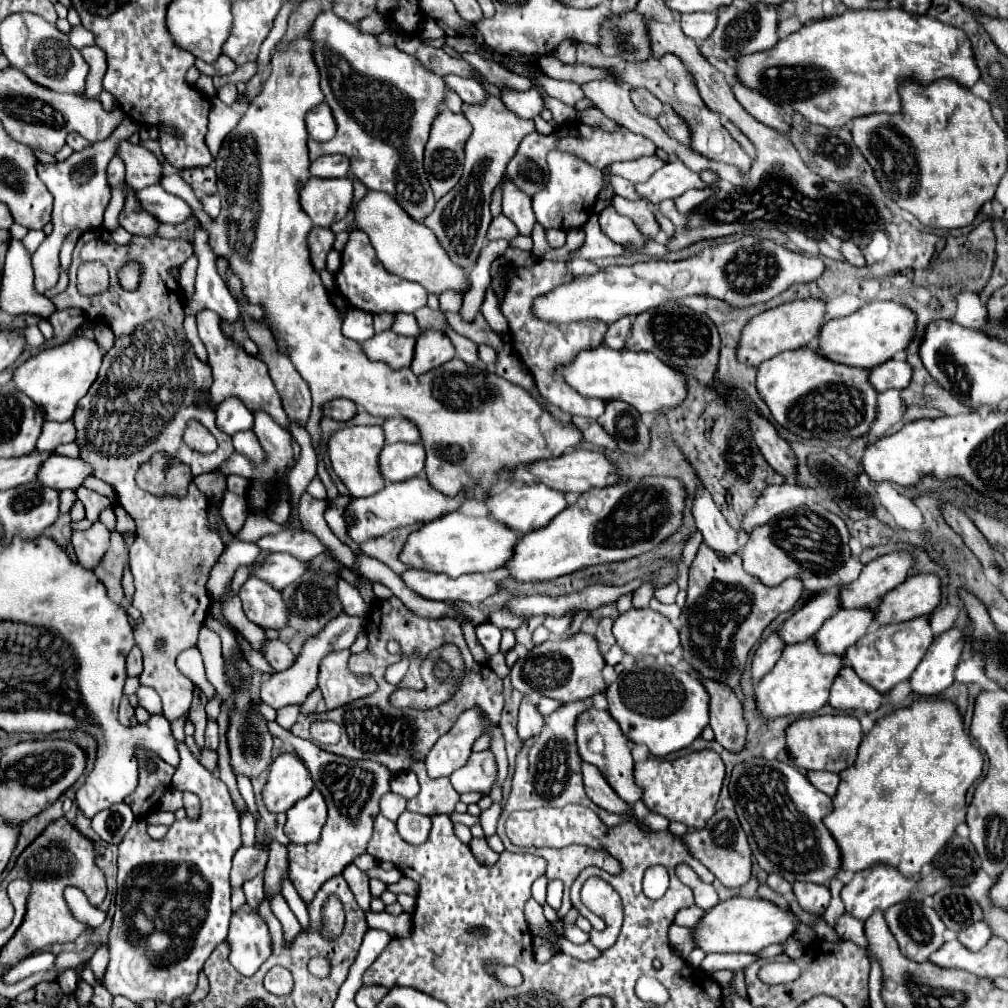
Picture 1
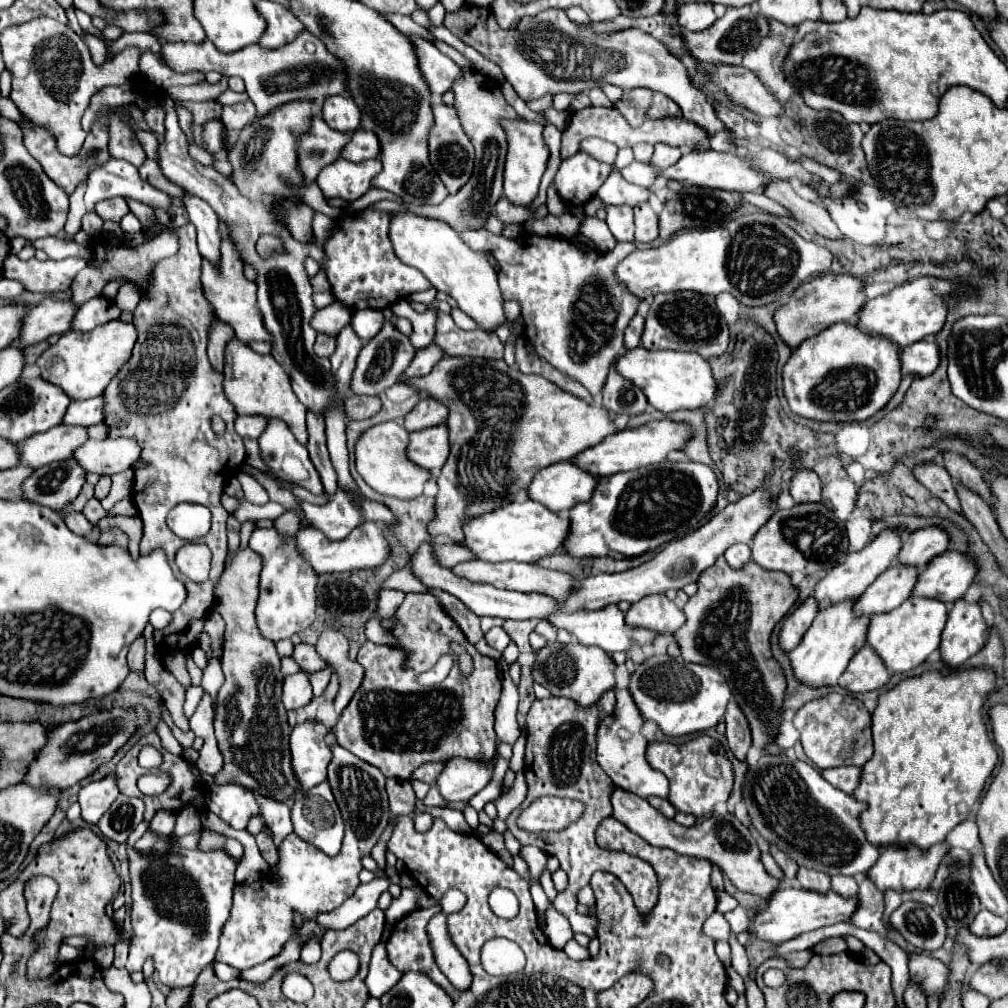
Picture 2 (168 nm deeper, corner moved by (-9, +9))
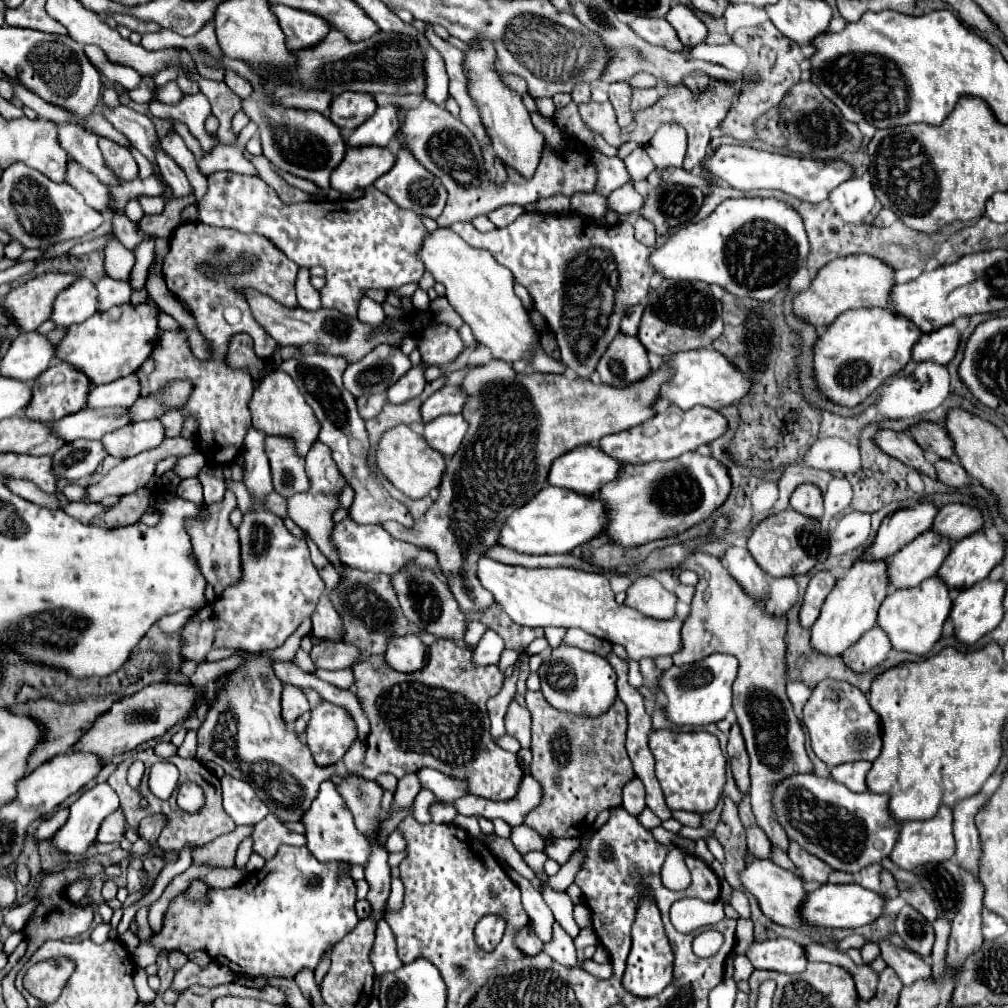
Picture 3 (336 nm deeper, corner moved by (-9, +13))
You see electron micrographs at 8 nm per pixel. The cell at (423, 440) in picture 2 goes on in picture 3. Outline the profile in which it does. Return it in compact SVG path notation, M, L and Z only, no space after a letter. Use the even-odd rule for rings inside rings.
M447 414L447 416L439 416L431 422L427 422L423 436L445 458L451 458L457 452L457 448L461 446L461 440L463 440L467 428L469 428L469 424L465 424L461 414Z

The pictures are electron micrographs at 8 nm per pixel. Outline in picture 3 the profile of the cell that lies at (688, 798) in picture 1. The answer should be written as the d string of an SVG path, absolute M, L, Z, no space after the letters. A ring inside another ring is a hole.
M653 730L649 748L655 756L655 776L661 784L669 810L709 808L713 810L725 786L725 756L719 740L709 732L671 732Z

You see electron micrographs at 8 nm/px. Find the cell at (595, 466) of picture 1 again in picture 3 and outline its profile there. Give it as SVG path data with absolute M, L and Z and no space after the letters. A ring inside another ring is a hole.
M675 404L667 412L661 412L653 416L649 422L643 422L639 426L633 426L629 430L609 434L601 440L601 448L613 456L617 456L621 462L629 464L645 464L653 460L673 460L685 452L693 452L703 444L711 444L719 436L727 432L727 418L719 414L713 408L705 406L693 406L691 410L681 410Z

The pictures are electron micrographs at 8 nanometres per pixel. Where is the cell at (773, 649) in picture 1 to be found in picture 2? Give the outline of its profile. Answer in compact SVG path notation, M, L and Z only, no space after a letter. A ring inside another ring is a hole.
M809 596L801 606L797 606L785 620L783 626L779 630L779 648L783 652L791 652L799 640L803 638L803 634L807 632L807 628L811 626L811 622L817 616L817 602L813 596Z

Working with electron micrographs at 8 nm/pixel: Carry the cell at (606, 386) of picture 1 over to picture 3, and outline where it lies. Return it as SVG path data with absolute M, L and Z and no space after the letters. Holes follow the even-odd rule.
M699 348L699 350L687 350L671 354L667 360L675 368L675 378L661 386L661 398L671 400L681 410L689 410L697 404L719 410L723 406L737 404L741 398L749 394L751 378L743 374L733 362L729 362L721 352L715 348Z

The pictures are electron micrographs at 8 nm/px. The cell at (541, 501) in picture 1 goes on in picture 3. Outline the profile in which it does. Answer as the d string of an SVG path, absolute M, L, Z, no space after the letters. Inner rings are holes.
M581 446L581 448L573 448L573 452L567 452L565 456L559 456L553 466L551 466L551 472L549 472L549 484L551 486L561 486L561 488L567 488L567 490L573 490L577 494L585 494L585 496L591 496L591 494L597 494L605 484L613 482L619 474L619 470L623 468L621 460L601 452L599 446Z

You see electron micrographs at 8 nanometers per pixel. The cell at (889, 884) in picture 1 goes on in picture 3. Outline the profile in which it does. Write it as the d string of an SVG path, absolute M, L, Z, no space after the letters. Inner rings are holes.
M941 806L939 812L929 818L929 820L917 820L917 822L905 822L901 826L901 834L899 834L899 840L891 852L891 860L905 868L905 870L913 870L917 866L923 866L923 864L929 864L929 862L943 862L943 860L949 860L953 854L955 854L955 840L953 840L953 810L949 806Z

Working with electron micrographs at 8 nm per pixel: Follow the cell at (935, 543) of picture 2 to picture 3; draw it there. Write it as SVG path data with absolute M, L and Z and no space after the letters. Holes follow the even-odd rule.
M947 504L939 510L933 522L933 530L957 542L973 532L979 532L983 524L985 524L985 518L979 508L969 504Z

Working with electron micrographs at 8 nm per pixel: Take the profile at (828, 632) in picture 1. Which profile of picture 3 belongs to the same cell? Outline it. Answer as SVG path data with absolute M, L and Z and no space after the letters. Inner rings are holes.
M933 530L919 534L889 560L891 588L913 588L937 574L953 542Z

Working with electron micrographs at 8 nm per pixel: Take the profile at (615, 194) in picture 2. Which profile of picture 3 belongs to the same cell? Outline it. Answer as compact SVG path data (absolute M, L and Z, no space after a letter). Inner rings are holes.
M625 184L617 190L613 190L607 198L607 206L609 210L615 210L619 214L629 214L629 212L637 212L637 208L641 208L643 204L643 196L637 194L633 190L631 184Z

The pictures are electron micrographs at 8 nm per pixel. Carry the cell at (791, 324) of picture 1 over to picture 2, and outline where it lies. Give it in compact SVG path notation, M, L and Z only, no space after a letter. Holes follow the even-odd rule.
M821 274L815 280L801 284L791 300L775 310L773 322L777 326L777 334L789 348L797 348L809 336L819 334L821 330L837 324L837 322L854 323L857 312L861 310L865 296L861 294L861 280L849 274Z

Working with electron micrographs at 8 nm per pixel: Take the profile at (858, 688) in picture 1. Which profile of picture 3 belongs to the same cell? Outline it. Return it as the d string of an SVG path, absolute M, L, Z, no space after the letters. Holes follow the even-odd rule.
M873 626L871 632L865 632L865 636L861 636L861 640L857 640L857 644L853 644L853 648L847 648L843 652L845 664L855 672L867 672L867 670L875 668L877 664L881 664L887 658L889 650L893 648L887 638L889 636L885 636L885 632L881 632L881 628Z

